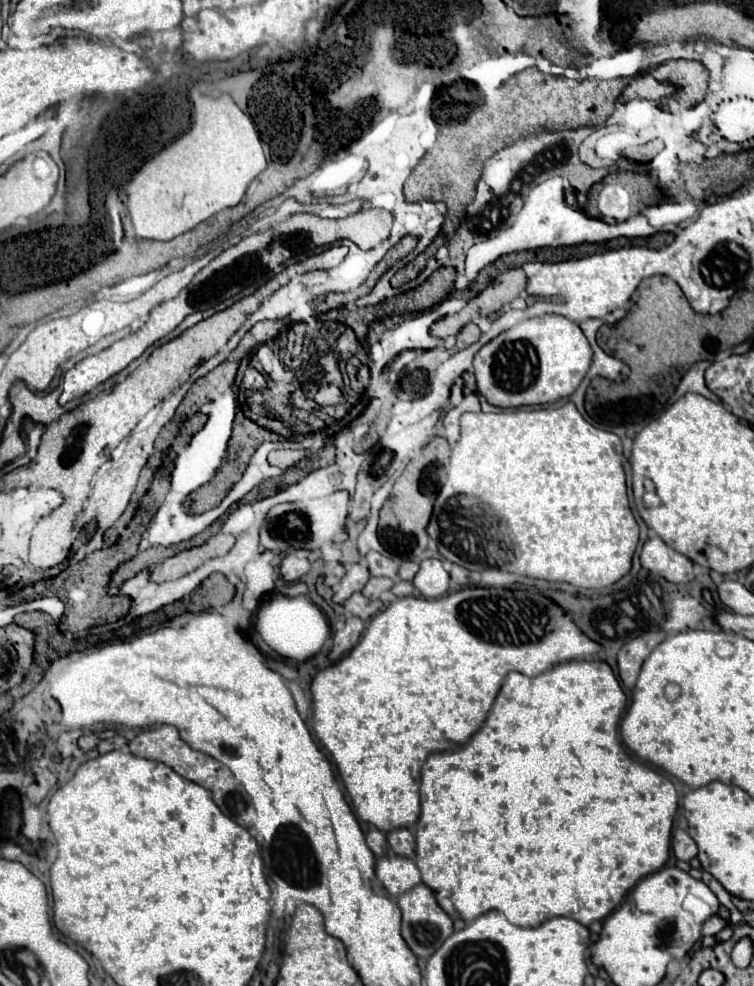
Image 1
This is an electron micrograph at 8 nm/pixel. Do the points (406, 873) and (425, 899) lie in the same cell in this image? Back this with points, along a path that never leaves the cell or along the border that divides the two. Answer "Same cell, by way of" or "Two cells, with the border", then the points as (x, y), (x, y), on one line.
Two cells, with the border (396, 900), (404, 892), (408, 892), (408, 890), (412, 890), (412, 888), (422, 883)

